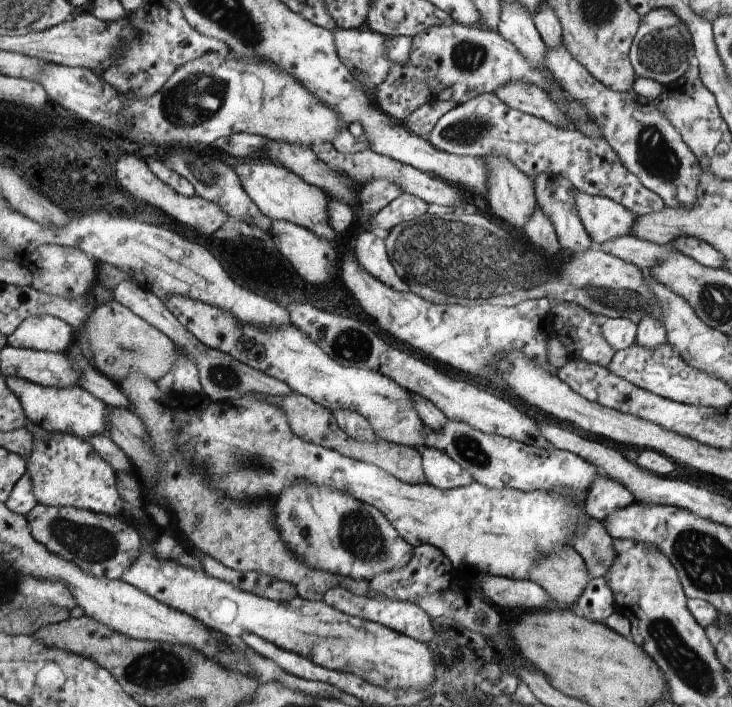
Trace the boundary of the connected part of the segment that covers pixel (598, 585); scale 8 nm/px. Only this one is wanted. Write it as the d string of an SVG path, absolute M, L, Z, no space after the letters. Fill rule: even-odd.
M604 577L591 579L578 603L584 617L598 622L608 618L618 606L613 600L612 589Z

